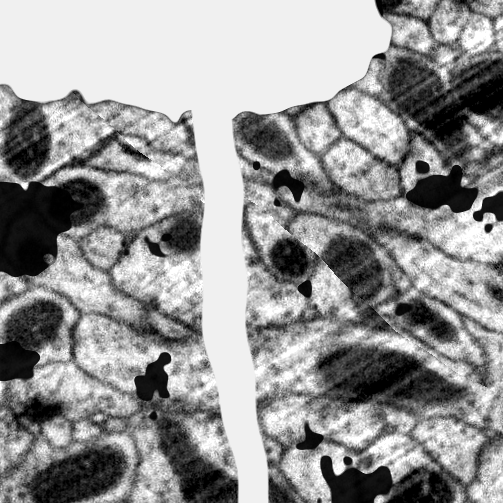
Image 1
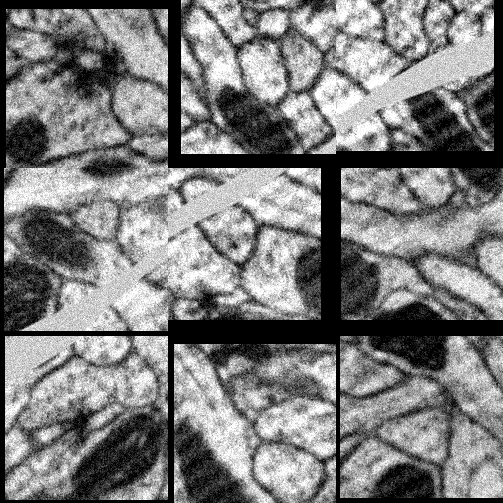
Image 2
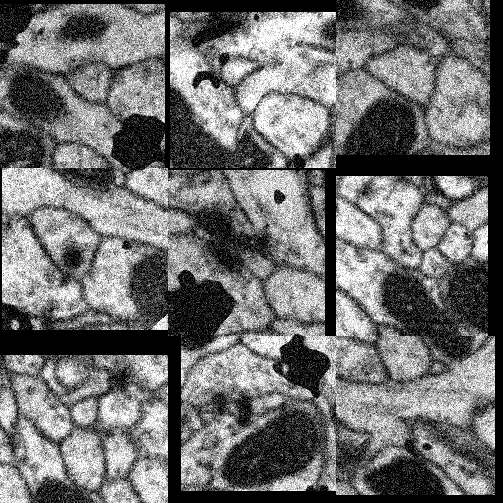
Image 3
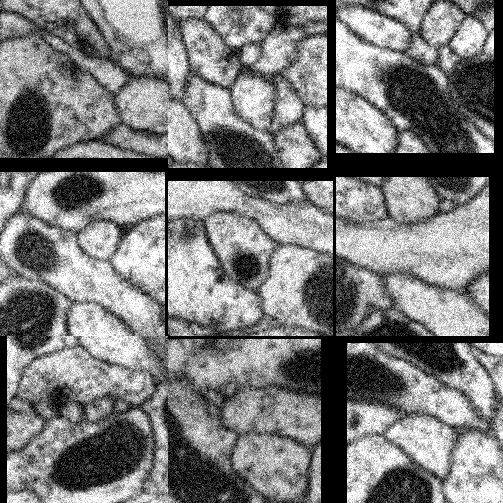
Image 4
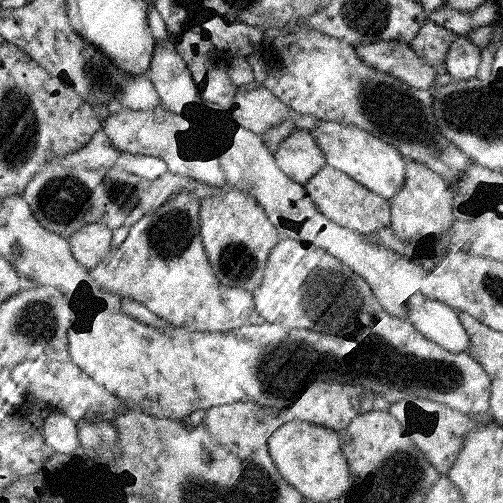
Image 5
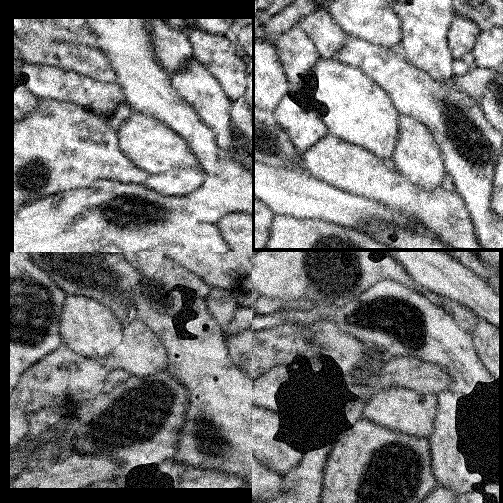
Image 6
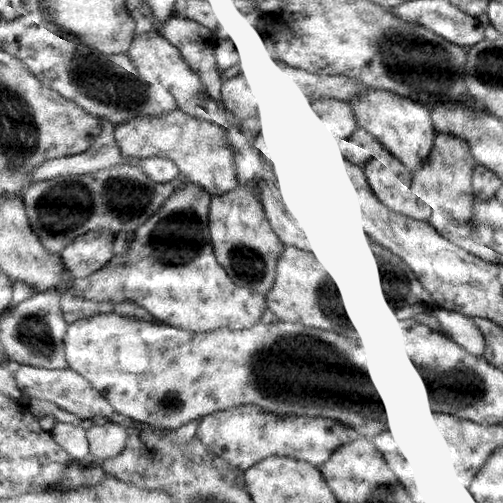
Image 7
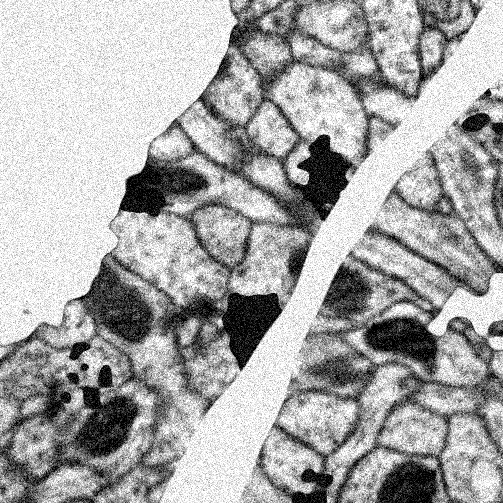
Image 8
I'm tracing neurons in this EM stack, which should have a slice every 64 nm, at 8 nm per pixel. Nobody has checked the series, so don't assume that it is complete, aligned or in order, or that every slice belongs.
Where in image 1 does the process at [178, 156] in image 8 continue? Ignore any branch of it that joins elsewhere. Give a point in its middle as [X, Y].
[117, 157]

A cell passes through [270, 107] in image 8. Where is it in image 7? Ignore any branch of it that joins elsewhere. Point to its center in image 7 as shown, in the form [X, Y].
[332, 123]

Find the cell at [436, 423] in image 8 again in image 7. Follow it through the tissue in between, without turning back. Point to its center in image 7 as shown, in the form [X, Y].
[462, 448]

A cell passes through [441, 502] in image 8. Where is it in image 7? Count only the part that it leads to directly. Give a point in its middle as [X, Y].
[375, 501]

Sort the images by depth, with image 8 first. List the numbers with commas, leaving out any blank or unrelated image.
8, 6, 2, 3, 4, 1, 5, 7

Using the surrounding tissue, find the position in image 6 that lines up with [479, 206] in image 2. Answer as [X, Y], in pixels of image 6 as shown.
[476, 193]

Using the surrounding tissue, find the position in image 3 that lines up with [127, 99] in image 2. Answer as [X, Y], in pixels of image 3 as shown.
[279, 285]

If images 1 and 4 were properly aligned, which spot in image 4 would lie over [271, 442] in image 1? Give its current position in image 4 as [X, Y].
[226, 438]

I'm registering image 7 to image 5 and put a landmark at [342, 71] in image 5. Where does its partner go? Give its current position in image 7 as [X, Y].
[373, 33]

